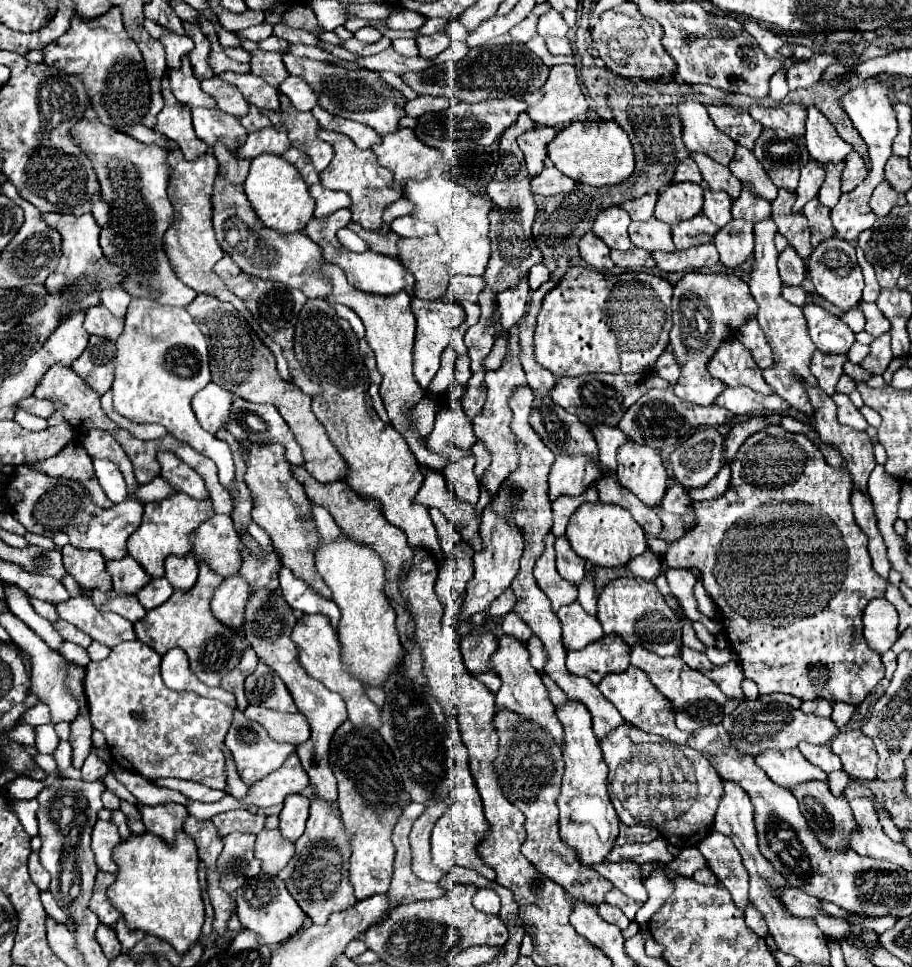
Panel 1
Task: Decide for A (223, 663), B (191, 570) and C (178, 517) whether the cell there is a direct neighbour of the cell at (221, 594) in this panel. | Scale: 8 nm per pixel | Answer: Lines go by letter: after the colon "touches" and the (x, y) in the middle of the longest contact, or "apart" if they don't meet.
A: touches (212, 611)
B: apart
C: apart

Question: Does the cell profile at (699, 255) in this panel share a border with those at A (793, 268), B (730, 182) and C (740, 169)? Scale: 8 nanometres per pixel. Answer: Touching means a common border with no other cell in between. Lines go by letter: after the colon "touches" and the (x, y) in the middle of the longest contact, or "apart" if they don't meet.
A: apart
B: apart
C: apart

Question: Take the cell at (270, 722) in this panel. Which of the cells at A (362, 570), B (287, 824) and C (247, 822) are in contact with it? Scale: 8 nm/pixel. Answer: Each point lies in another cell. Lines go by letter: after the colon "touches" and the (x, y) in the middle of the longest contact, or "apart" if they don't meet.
A: apart
B: apart
C: apart

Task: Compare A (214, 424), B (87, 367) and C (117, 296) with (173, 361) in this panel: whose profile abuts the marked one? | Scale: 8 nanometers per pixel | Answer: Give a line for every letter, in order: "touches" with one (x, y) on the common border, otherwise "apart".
A: touches (194, 411)
B: touches (114, 365)
C: touches (127, 307)

